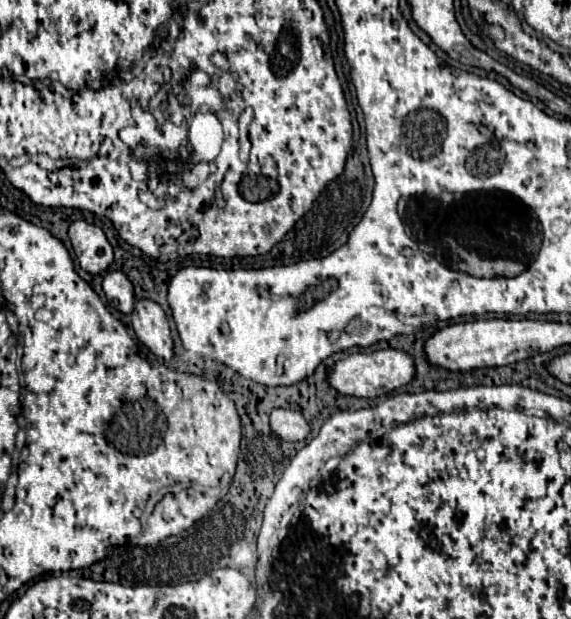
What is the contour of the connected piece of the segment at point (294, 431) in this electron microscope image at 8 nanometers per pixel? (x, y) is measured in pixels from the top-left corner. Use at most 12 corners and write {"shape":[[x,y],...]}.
{"shape":[[273,409],[271,429],[285,441],[305,441],[311,431],[293,409]]}

